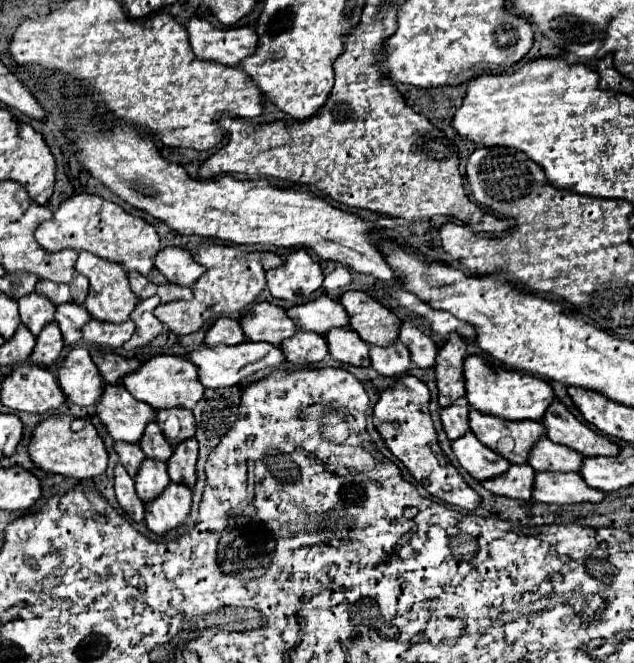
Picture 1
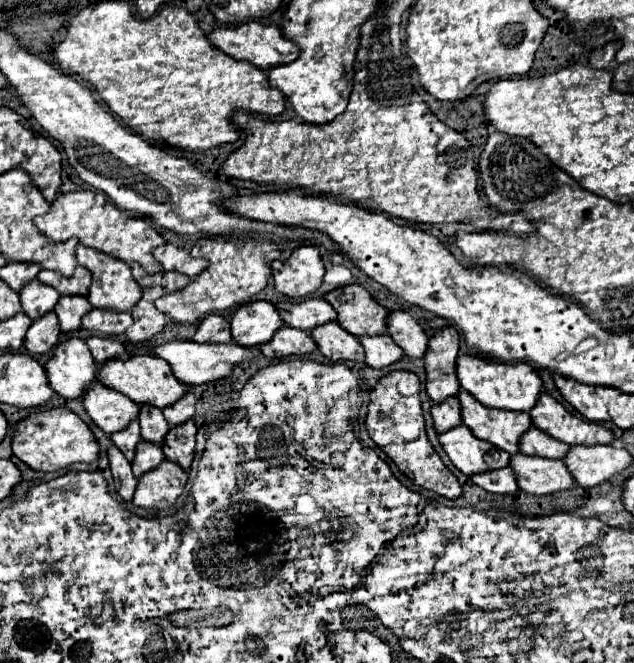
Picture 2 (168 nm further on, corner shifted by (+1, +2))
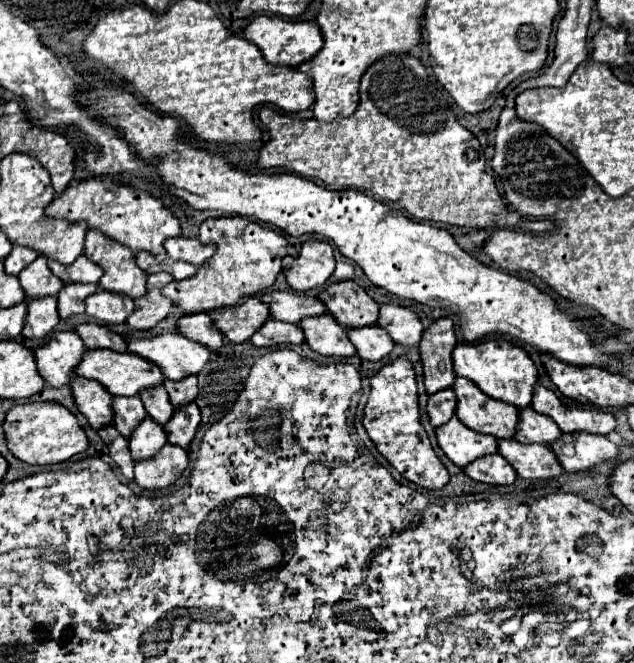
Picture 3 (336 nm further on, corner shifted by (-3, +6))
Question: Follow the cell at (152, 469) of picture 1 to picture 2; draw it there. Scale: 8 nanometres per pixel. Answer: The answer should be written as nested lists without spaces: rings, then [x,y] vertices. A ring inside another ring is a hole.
[[[142,440],[136,448],[136,458],[132,462],[134,478],[142,478],[142,474],[146,474],[148,470],[154,470],[162,460],[164,460],[162,448],[156,446],[156,444],[146,444]]]

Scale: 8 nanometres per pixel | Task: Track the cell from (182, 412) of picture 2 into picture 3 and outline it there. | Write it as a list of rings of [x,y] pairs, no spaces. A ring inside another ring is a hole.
[[[186,376],[184,380],[180,382],[174,382],[174,380],[166,380],[164,382],[164,388],[170,396],[170,402],[174,408],[182,406],[182,404],[188,404],[192,402],[196,396],[198,396],[198,384],[196,384],[196,376]]]

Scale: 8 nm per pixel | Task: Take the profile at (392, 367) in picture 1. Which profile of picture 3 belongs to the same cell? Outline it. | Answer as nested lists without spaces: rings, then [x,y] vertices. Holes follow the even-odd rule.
[[[378,324],[362,326],[362,328],[350,328],[346,330],[348,338],[352,340],[356,352],[360,358],[378,362],[384,356],[388,356],[394,348],[394,342],[388,334],[384,334],[384,328],[378,328]]]

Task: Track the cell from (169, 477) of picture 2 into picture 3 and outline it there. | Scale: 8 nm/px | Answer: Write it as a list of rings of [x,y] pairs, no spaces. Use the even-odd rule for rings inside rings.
[[[164,444],[164,448],[150,458],[134,460],[134,480],[140,488],[164,488],[176,482],[188,466],[188,452],[174,444]]]

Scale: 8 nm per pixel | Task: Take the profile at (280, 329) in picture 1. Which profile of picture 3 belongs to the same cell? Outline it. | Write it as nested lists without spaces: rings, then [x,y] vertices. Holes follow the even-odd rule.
[[[248,298],[244,304],[236,308],[228,308],[224,312],[214,312],[212,322],[216,328],[230,340],[230,342],[246,342],[252,338],[256,328],[260,330],[262,324],[270,318],[268,306],[258,298]]]

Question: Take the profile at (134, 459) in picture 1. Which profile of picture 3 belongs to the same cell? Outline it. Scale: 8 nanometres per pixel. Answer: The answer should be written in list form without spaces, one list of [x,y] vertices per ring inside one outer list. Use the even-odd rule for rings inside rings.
[[[138,396],[134,398],[114,398],[112,402],[112,414],[114,414],[114,426],[124,436],[130,438],[132,430],[144,420],[146,412],[142,406],[142,400]]]

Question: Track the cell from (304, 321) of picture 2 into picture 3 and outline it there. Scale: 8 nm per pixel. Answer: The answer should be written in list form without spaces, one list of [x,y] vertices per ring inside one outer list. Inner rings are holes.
[[[272,290],[268,294],[262,294],[260,300],[268,304],[270,316],[280,322],[298,324],[302,316],[318,316],[326,312],[326,306],[318,298],[306,298],[304,294],[296,292],[280,292]]]

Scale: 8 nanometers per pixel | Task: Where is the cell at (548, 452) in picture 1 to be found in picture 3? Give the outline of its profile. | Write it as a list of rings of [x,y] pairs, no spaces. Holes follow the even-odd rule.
[[[532,406],[528,408],[520,408],[520,420],[518,420],[518,428],[516,428],[516,440],[524,442],[524,444],[548,444],[556,438],[560,438],[562,432],[556,426],[556,422],[544,414],[538,414]]]

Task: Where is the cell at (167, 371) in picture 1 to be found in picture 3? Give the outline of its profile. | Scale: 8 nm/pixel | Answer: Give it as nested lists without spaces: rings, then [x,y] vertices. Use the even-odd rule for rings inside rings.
[[[88,350],[82,356],[82,362],[76,366],[76,376],[84,376],[100,382],[112,396],[138,396],[142,390],[162,384],[160,368],[156,368],[152,362],[130,352],[120,354],[112,350]]]

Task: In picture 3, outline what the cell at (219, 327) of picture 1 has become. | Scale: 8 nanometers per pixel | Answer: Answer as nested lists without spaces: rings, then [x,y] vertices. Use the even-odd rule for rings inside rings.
[[[208,314],[182,316],[176,322],[176,328],[182,336],[186,336],[210,350],[218,350],[222,346],[222,334],[220,334],[220,330],[216,330],[216,326]]]

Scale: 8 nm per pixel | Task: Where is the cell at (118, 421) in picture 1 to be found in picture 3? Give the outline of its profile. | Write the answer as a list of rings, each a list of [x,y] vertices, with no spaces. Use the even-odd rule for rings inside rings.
[[[74,376],[70,388],[78,410],[86,416],[88,424],[94,430],[100,430],[112,422],[112,408],[110,408],[112,394],[106,392],[104,386],[100,386],[94,380]]]

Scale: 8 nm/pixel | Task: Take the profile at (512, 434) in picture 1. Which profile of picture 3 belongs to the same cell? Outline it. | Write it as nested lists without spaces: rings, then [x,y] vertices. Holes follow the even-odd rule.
[[[456,378],[452,384],[456,394],[458,420],[482,434],[494,438],[512,438],[518,426],[518,408],[490,396],[484,396],[468,378]]]

